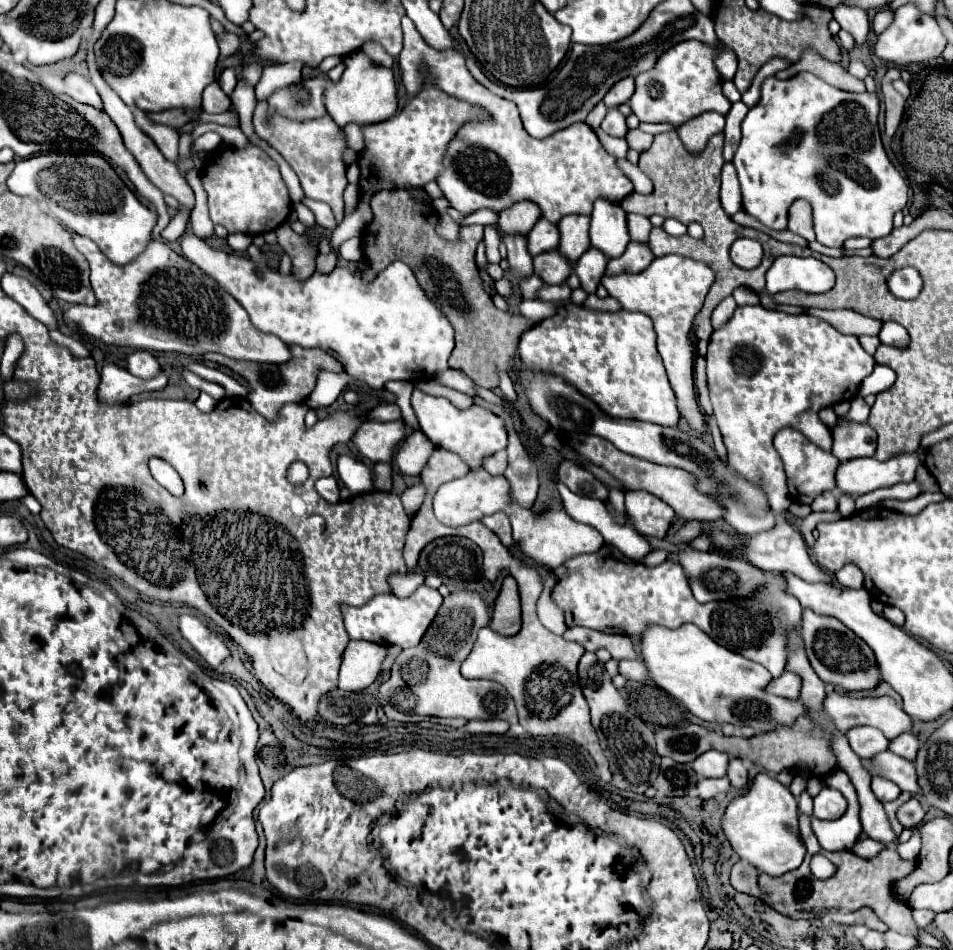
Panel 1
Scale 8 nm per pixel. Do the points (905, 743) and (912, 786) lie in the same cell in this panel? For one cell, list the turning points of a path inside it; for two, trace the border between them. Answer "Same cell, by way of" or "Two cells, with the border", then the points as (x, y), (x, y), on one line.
Two cells, with the border (888, 749), (890, 752), (896, 753), (903, 759), (915, 761)

